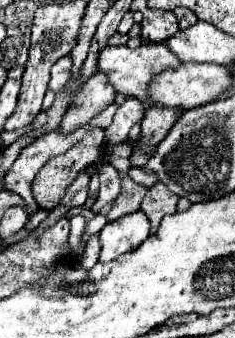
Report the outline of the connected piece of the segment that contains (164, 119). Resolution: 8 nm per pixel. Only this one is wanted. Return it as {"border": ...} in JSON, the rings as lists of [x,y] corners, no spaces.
{"border":[[[153,105],[147,107],[145,117],[141,121],[141,143],[139,149],[133,149],[133,157],[131,157],[131,165],[133,167],[141,167],[147,163],[147,157],[151,155],[153,147],[169,133],[169,129],[175,125],[175,121],[181,117],[183,107],[163,107],[163,105]]]}

